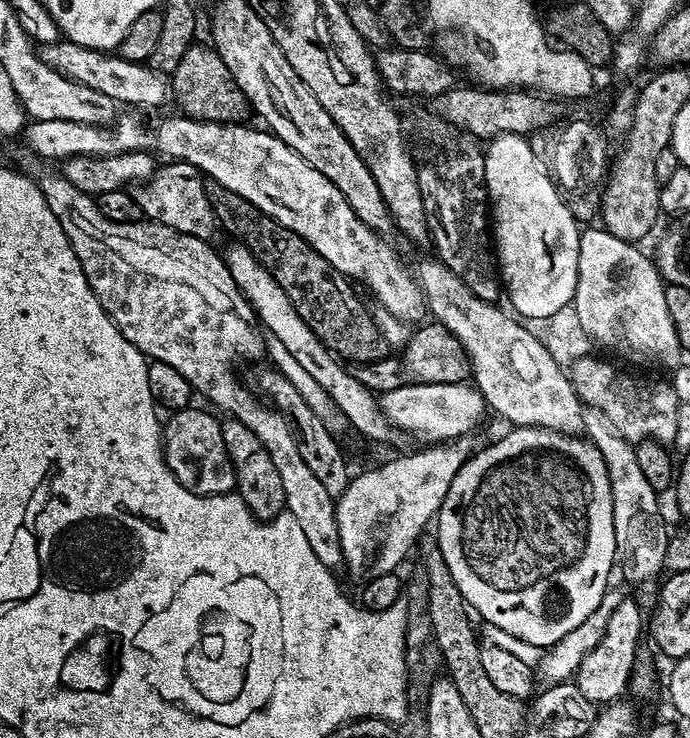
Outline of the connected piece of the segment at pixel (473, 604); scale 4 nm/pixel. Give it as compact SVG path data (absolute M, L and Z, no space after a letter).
M513 427L497 444L484 448L480 453L464 461L460 473L457 474L448 496L444 499L438 515L435 517L436 528L434 535L438 539L442 550L442 557L449 566L450 574L462 590L464 600L469 609L477 617L489 620L489 625L498 630L506 630L507 634L514 634L530 646L547 650L552 645L565 638L566 634L581 626L586 618L590 618L605 592L610 588L608 575L612 572L612 563L616 560L618 549L614 534L614 506L612 505L612 482L608 477L606 462L599 448L591 439L579 440L581 437L567 432L555 432L549 428L517 428Z

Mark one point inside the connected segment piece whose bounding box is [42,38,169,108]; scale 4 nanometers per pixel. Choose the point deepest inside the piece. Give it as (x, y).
(127, 82)

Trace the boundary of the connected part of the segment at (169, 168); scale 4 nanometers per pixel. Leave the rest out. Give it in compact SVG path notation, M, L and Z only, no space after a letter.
M168 162L151 180L131 189L132 197L142 206L149 221L165 224L179 232L211 241L216 232L216 212L208 201L208 188L200 169L183 162Z

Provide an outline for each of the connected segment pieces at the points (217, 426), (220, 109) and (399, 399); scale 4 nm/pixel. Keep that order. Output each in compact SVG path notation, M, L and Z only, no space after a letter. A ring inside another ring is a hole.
M189 406L171 413L172 421L163 427L162 443L169 468L182 483L194 492L211 493L224 475L229 475L230 466L225 452L221 421L215 420L208 412L199 412L196 406ZM212 455L216 461L212 461Z
M193 42L186 54L183 54L182 62L174 73L174 80L180 83L180 92L184 95L183 115L194 120L220 124L243 121L243 116L250 112L248 99L245 98L244 91L237 86L226 62L222 62L220 53L215 47L205 44Z
M471 383L463 384L407 384L398 390L383 393L382 407L389 420L401 433L429 436L429 441L446 442L464 438L484 420L486 401L480 389Z

